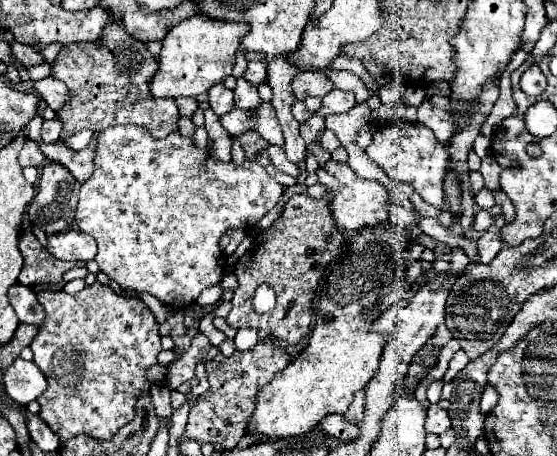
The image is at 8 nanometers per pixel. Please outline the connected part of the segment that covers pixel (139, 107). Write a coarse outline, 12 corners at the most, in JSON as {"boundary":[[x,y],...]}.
{"boundary":[[113,16],[97,42],[63,46],[57,114],[79,130],[175,132],[175,100],[151,100],[157,58]]}

